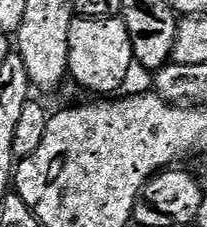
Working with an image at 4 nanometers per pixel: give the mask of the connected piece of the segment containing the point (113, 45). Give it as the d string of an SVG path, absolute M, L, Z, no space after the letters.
M72 19L69 30L70 79L76 80L87 92L115 92L127 80L135 64L133 42L122 19L84 20Z

